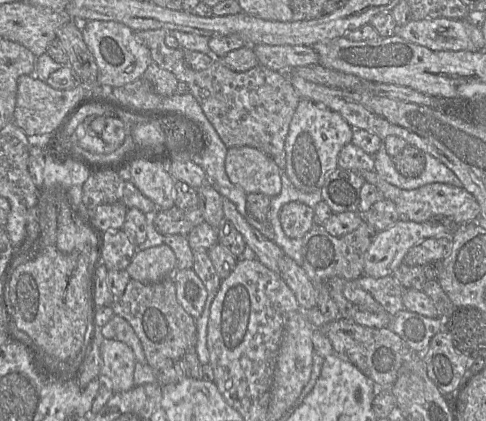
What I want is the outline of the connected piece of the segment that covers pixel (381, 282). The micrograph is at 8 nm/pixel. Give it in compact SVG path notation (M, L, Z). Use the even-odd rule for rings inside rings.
M362 275L357 279L357 282L382 305L390 316L394 316L399 311L405 309L402 297L406 288L393 275L382 278Z

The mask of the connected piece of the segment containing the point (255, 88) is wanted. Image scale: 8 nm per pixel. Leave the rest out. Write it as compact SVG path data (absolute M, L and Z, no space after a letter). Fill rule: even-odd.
M155 29L135 32L137 39L150 50L154 63L172 72L180 82L188 84L190 93L196 98L228 148L256 148L270 156L281 170L285 170L285 141L290 122L301 99L285 73L263 65L257 65L245 72L235 72L219 58L214 59L211 66L205 70L193 70L186 63L182 48L167 46L166 36L171 31Z

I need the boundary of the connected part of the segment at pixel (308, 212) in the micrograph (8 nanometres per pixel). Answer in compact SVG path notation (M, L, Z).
M293 201L285 204L279 214L284 233L289 238L303 238L314 223L314 209L310 206Z

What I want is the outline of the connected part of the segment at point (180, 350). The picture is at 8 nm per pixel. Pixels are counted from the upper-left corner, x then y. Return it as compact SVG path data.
M172 277L155 283L143 283L130 279L124 293L114 299L111 307L114 314L127 320L137 334L147 363L152 369L159 368L167 360L180 360L190 349L195 349L196 319L179 303Z

